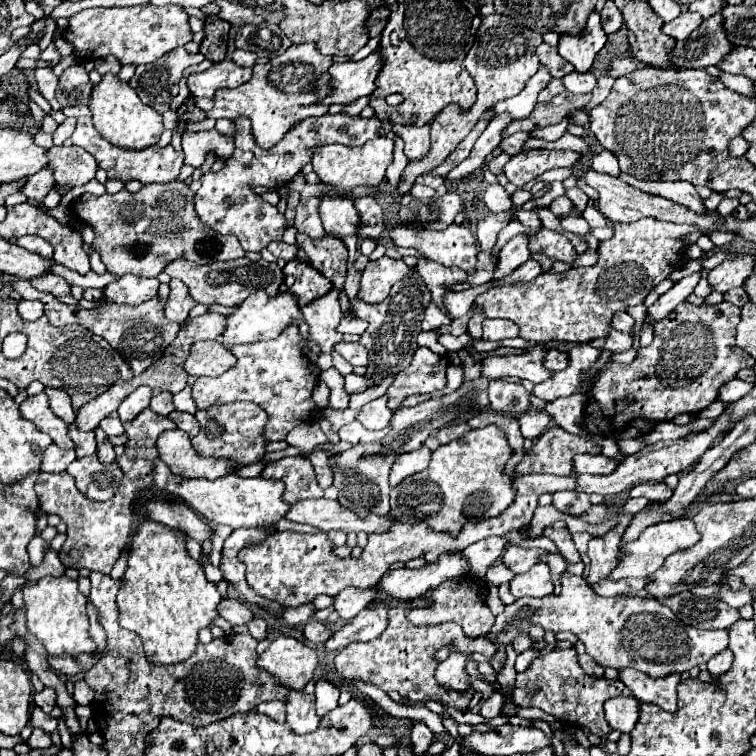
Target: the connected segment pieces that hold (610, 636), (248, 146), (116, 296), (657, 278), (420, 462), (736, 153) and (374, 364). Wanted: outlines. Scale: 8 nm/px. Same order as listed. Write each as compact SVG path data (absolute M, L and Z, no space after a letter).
M568 572L560 574L560 586L560 596L520 598L506 606L506 610L496 616L496 624L488 638L498 646L506 646L518 636L520 630L528 630L530 624L536 622L544 630L568 630L576 634L584 642L586 652L604 668L612 666L620 670L630 666L652 678L668 676L672 672L686 672L728 648L728 630L696 630L682 624L672 610L658 600L620 596L602 598L592 592L582 576L572 576Z
M324 114L320 118L306 118L298 126L294 126L276 146L262 150L252 132L248 118L234 118L236 134L234 134L234 154L226 160L226 166L220 172L208 172L202 176L202 186L196 192L196 212L204 224L210 224L220 234L234 234L246 252L260 252L272 240L282 240L282 234L288 226L284 214L278 208L262 202L260 196L252 192L256 186L264 188L282 188L286 186L304 164L310 162L316 146L326 144L342 144L342 146L364 146L366 142L386 136L392 130L392 124L374 118L348 116L340 114Z
M122 276L120 280L108 284L104 288L102 298L110 304L130 304L138 306L158 294L160 282L156 278L138 278L138 276Z
M644 218L632 224L614 224L614 238L600 242L600 258L592 268L572 268L564 274L540 274L530 282L506 284L490 288L490 294L480 294L472 309L454 320L448 328L438 328L442 334L464 334L473 310L484 312L486 318L508 318L520 328L520 338L544 344L552 340L586 344L594 338L606 338L610 332L612 314L642 304L648 292L682 266L686 244L680 236L696 232L694 228L668 224Z
M426 446L416 450L416 452L400 456L390 470L390 486L396 486L404 478L408 478L416 472L422 472L424 468L428 468L428 464L430 464L430 450Z
M736 136L736 140L732 140L732 144L730 144L730 154L732 154L734 158L740 158L740 156L746 154L748 148L750 148L750 144L748 144L742 136Z
M340 236L340 240L348 248L348 274L346 274L346 284L344 284L344 292L350 300L348 312L354 318L364 318L370 324L368 330L360 336L360 344L364 344L368 348L368 354L370 354L366 376L372 378L372 380L382 380L390 372L392 374L402 372L410 364L410 360L414 356L414 350L418 348L416 336L420 334L420 320L424 318L422 314L424 314L426 306L430 304L430 292L428 292L424 282L402 282L402 284L396 284L394 290L390 292L390 296L378 306L370 306L366 302L358 300L362 275L362 271L354 268L358 238L356 236Z

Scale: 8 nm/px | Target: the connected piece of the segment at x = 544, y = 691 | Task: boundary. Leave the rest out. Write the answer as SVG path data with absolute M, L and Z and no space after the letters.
M576 648L566 650L550 650L546 656L536 658L524 672L516 676L512 699L522 708L542 708L546 714L554 716L560 722L568 722L570 726L588 728L592 734L604 738L610 732L610 726L604 718L604 700L622 694L624 682L620 678L606 680L588 676L578 664Z

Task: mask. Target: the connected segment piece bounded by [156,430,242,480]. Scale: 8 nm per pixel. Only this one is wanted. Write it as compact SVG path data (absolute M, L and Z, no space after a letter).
M168 430L156 440L156 450L160 460L178 476L184 478L208 478L216 480L220 476L228 476L234 470L242 468L242 464L232 460L214 460L198 454L192 448L190 436L182 430Z

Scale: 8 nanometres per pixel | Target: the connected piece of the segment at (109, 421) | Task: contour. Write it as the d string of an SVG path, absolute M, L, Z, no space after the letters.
M112 412L110 416L106 416L106 418L100 422L100 428L102 428L108 436L120 436L120 434L124 434L122 422L120 422L120 418L118 418L116 412Z

